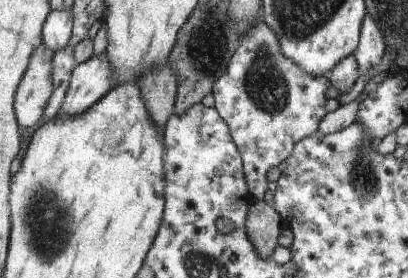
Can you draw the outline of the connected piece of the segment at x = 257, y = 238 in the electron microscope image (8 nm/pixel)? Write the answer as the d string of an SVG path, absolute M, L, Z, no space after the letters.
M253 201L247 220L247 234L261 259L271 259L277 246L281 246L279 243L283 230L281 222L285 222L281 219L273 205L264 201Z

